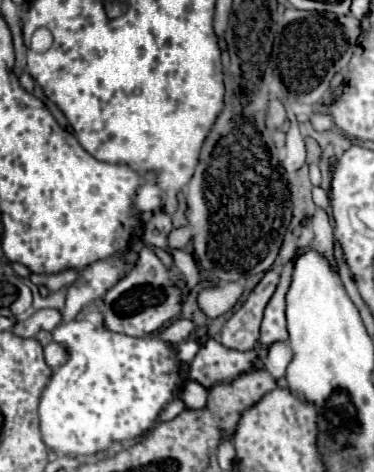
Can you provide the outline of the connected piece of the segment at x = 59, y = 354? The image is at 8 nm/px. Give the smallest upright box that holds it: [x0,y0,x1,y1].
[45,342,69,368]

